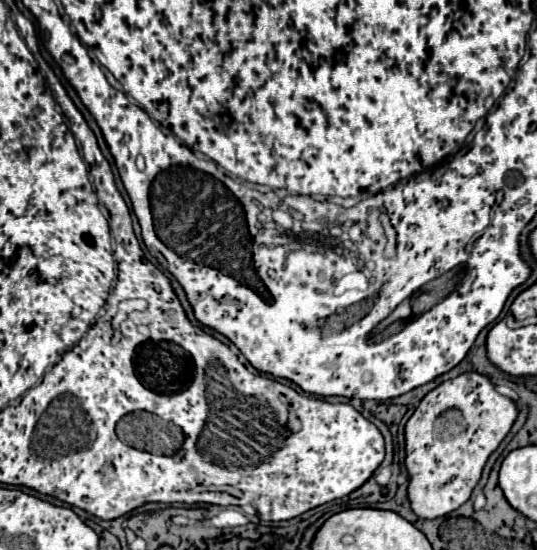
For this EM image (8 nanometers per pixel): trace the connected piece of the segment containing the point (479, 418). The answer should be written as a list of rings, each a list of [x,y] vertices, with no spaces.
[[[475,371],[461,373],[455,379],[443,381],[439,387],[429,391],[405,425],[405,467],[409,473],[407,497],[413,513],[419,519],[437,519],[461,507],[471,497],[475,485],[479,483],[485,461],[505,439],[515,417],[517,417],[515,403],[509,397],[497,393],[493,383],[485,375]]]

